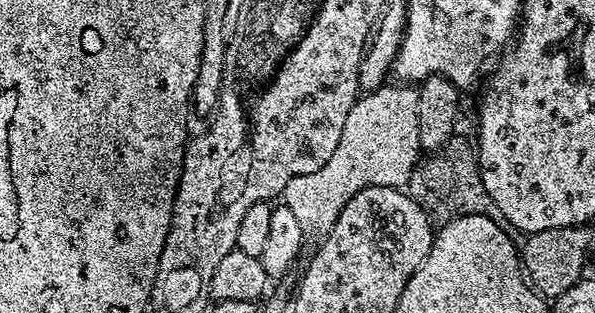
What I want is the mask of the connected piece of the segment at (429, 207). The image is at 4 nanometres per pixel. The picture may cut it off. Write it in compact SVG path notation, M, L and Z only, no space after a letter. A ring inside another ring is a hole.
M460 136L449 139L446 146L440 150L422 157L411 172L407 193L413 197L415 204L423 208L423 212L434 224L444 224L462 218L463 216L487 216L487 220L495 220L507 232L511 239L518 237L518 230L506 222L503 212L495 205L495 200L487 196L487 188L483 188L481 172L477 168L474 155L465 147L465 142Z

